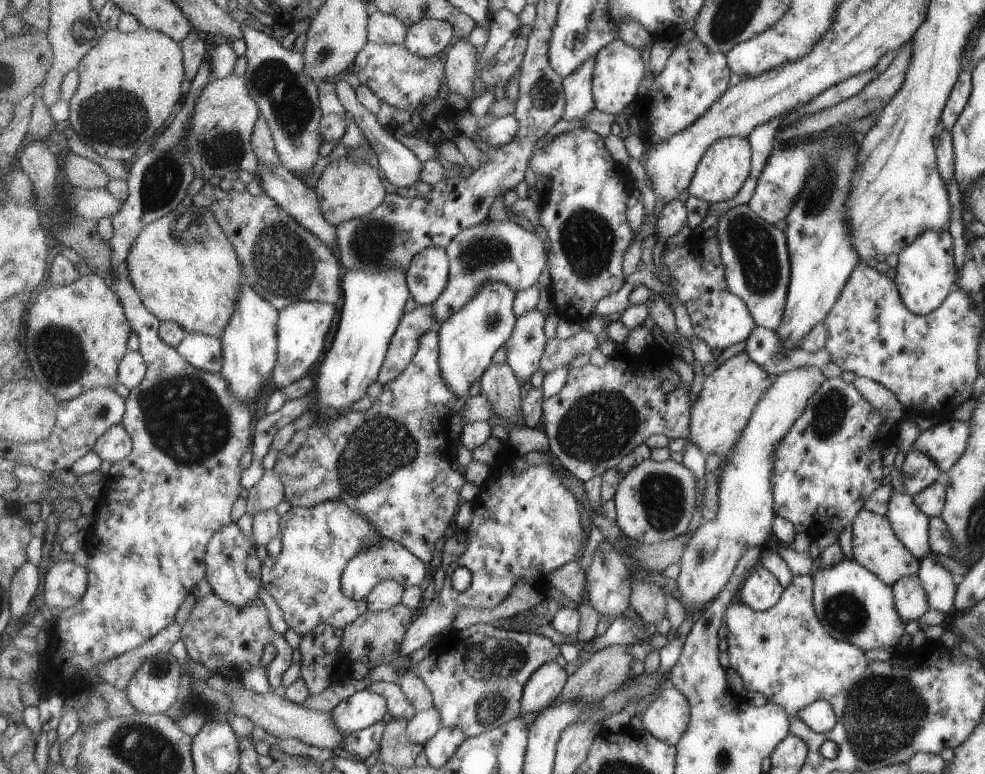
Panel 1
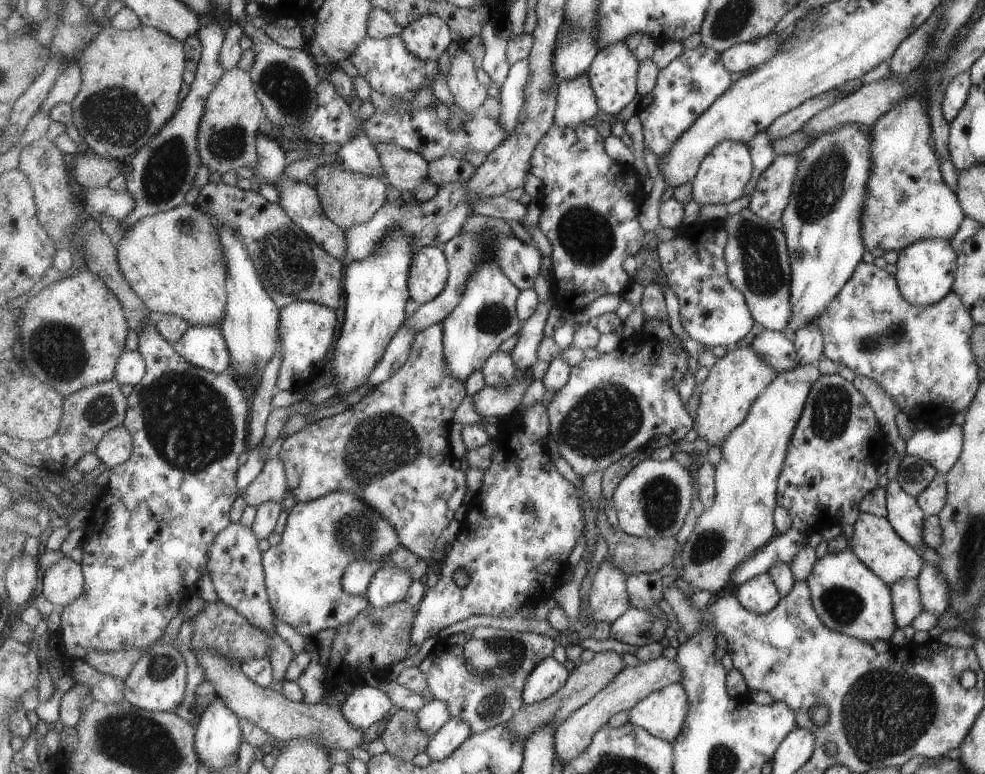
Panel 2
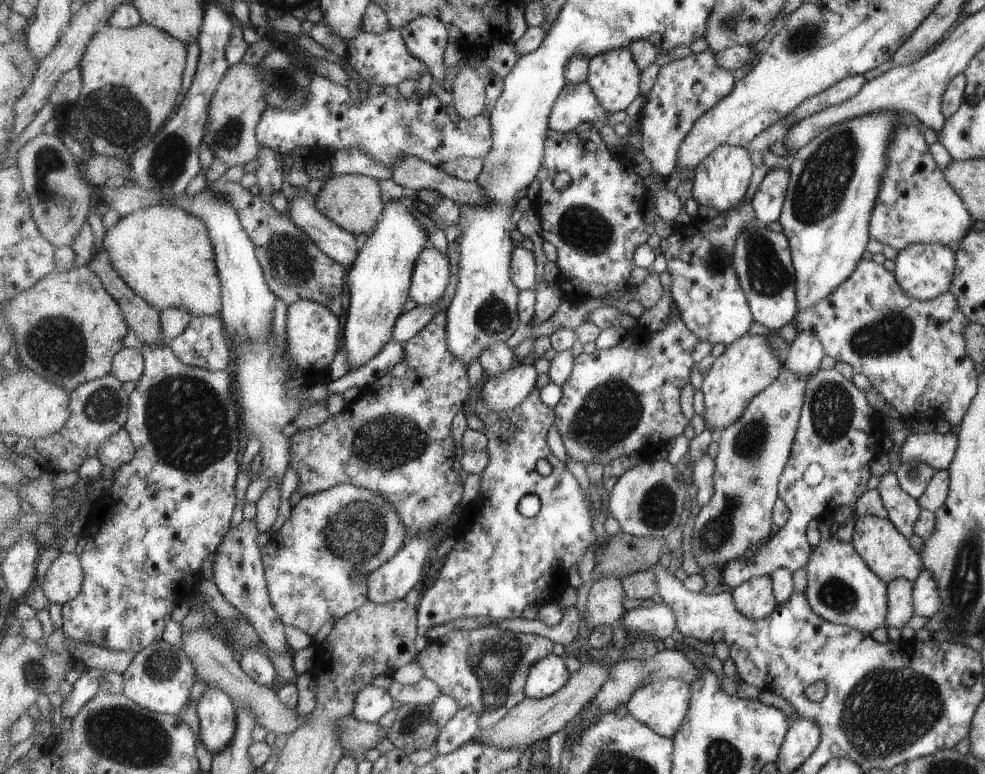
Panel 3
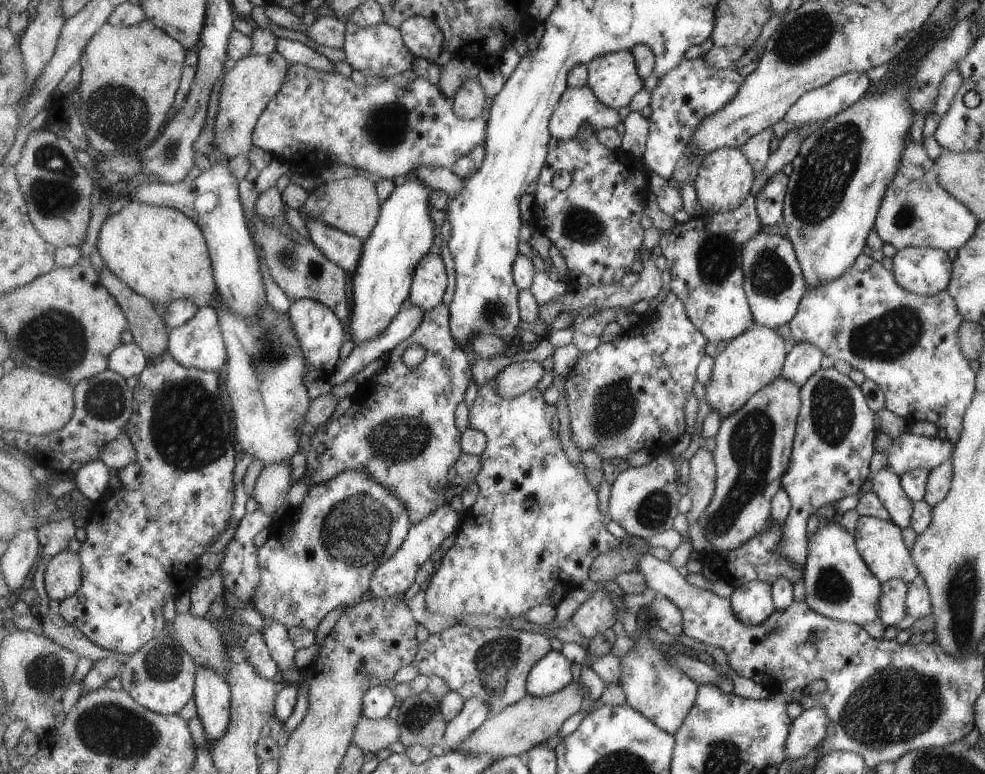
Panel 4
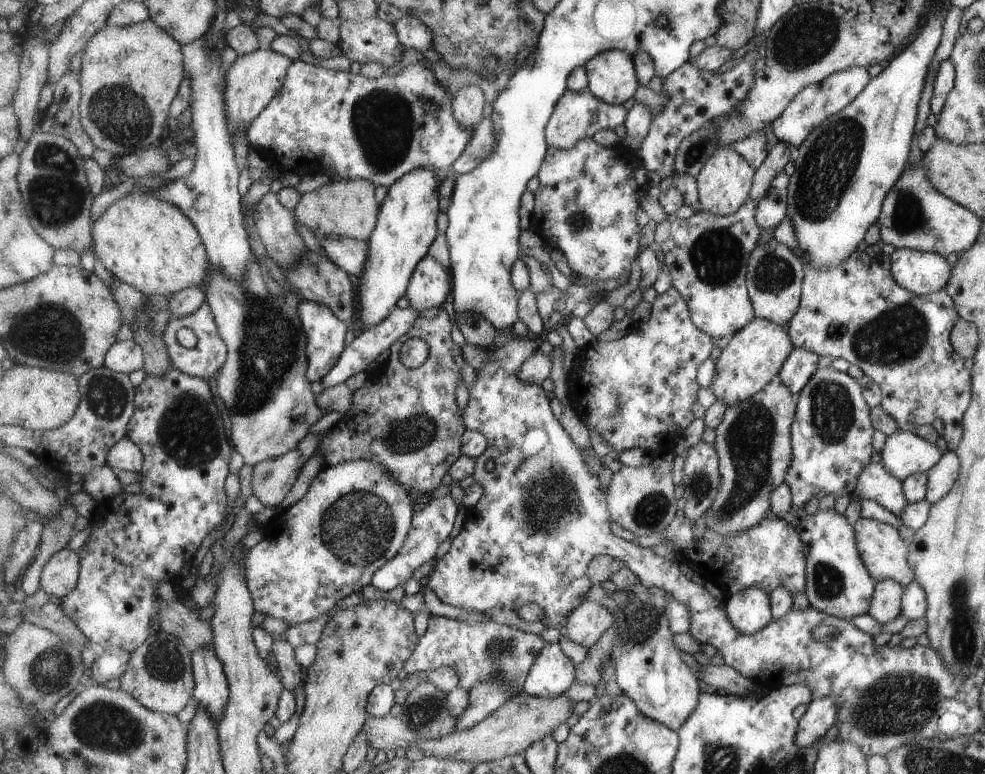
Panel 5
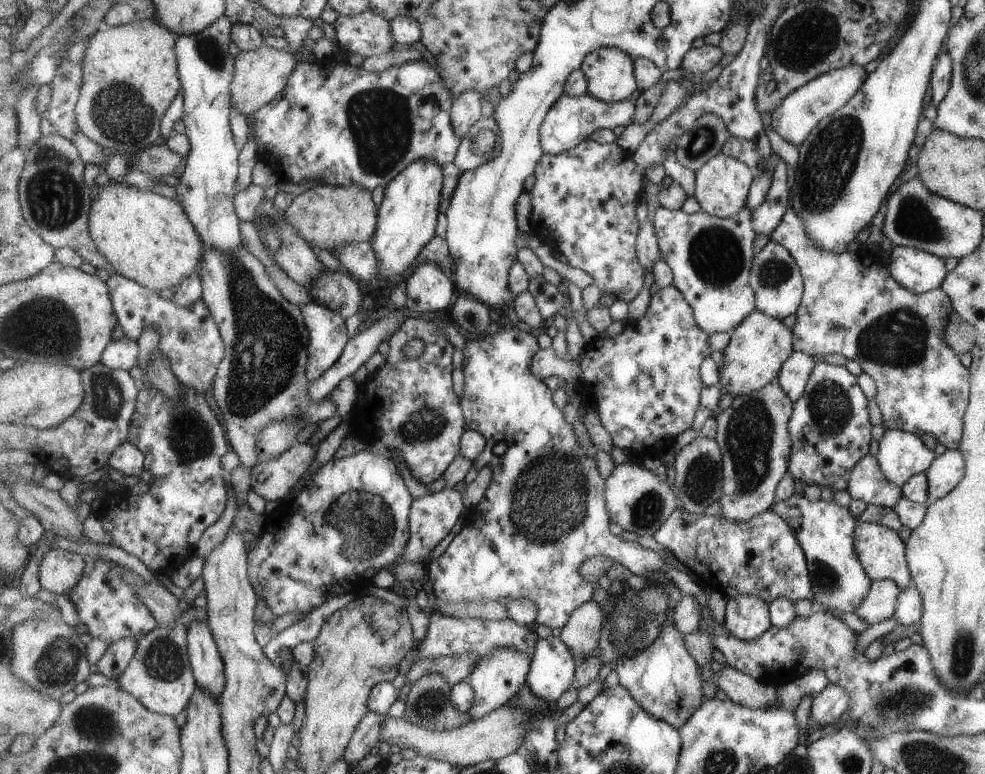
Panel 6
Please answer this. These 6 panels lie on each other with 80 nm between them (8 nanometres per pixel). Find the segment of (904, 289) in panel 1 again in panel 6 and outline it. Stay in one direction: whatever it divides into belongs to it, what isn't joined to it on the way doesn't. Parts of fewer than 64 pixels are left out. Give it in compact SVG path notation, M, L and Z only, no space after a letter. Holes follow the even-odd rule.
M895 245L888 258L891 278L915 294L941 286L948 273L941 258L919 249Z

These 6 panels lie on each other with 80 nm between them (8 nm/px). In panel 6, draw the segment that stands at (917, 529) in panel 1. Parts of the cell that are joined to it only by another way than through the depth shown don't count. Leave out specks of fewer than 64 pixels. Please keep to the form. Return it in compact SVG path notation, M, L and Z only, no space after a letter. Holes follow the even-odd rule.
M866 455L856 463L848 477L846 491L851 499L890 509L898 504L902 496L902 489L886 478L878 459L872 455Z

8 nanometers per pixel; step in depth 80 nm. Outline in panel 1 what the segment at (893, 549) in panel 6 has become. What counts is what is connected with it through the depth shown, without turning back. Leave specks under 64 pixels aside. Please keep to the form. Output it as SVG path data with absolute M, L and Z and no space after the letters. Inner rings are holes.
M863 508L859 509L853 520L852 559L877 575L887 586L892 586L901 577L918 574L920 560L902 546L886 515L878 515Z

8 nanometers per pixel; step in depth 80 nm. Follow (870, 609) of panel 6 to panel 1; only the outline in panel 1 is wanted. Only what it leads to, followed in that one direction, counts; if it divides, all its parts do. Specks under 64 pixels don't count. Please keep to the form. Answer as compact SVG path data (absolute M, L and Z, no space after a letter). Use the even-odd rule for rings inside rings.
M917 575L899 578L891 588L894 593L894 605L903 622L917 620L927 612L929 603L926 599L926 591L923 590L922 582Z

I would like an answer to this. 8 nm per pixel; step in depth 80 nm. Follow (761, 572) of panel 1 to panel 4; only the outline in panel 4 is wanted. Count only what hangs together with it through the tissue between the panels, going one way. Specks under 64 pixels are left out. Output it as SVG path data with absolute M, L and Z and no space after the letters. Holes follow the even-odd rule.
M754 580L734 589L730 599L734 613L749 626L763 624L775 612L772 584Z

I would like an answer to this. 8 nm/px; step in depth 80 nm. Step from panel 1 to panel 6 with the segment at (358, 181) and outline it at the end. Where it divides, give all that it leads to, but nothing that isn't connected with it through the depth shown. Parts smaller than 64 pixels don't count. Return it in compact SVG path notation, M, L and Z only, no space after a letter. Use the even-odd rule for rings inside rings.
M317 185L298 195L287 210L284 210L287 222L290 222L310 244L310 247L335 252L341 245L350 242L372 242L378 229L378 208L371 191L361 185Z

